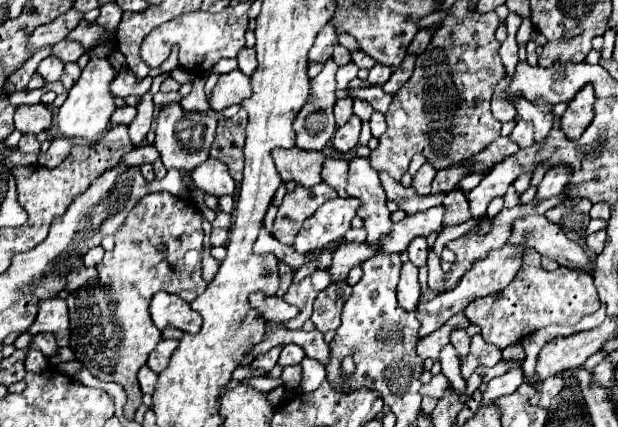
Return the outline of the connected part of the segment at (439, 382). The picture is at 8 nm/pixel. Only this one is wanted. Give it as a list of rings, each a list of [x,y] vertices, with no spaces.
[[[439,373],[437,377],[433,377],[427,385],[421,387],[421,395],[429,395],[429,397],[443,397],[445,395],[445,389],[449,387],[449,381],[443,373]]]

